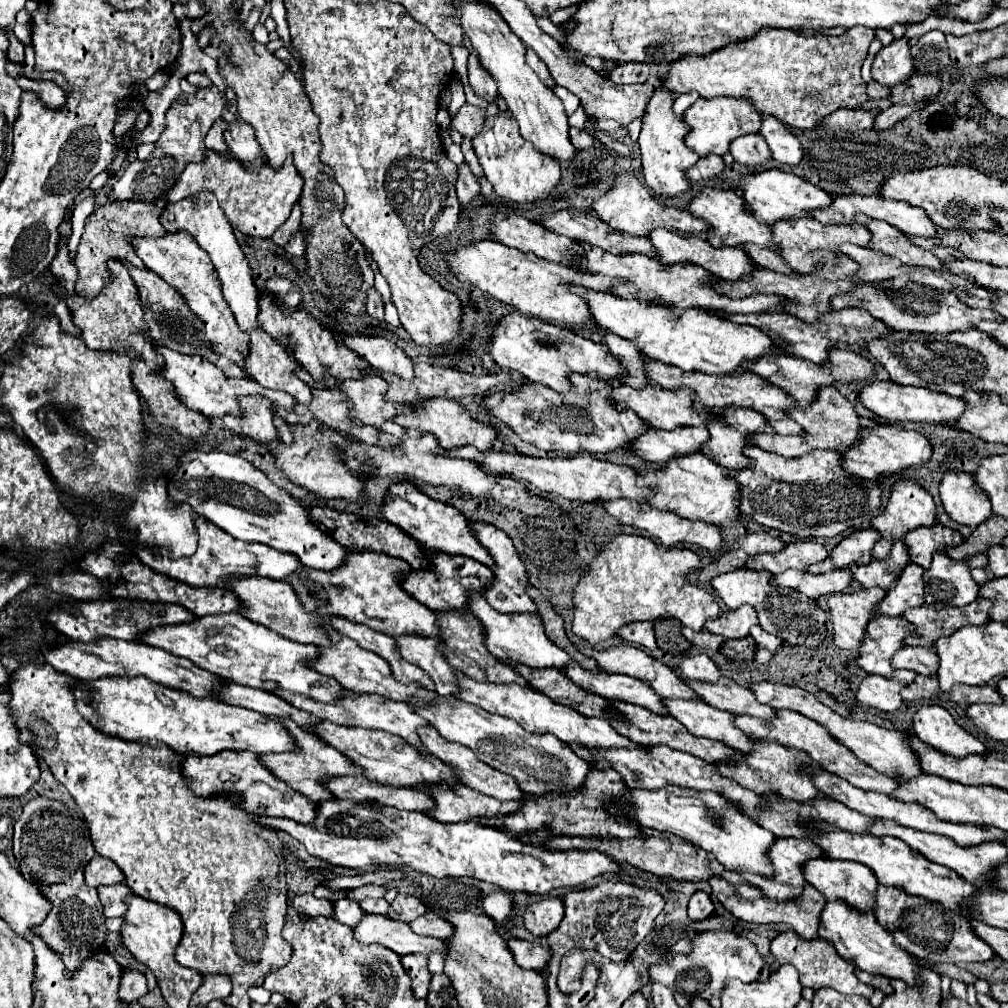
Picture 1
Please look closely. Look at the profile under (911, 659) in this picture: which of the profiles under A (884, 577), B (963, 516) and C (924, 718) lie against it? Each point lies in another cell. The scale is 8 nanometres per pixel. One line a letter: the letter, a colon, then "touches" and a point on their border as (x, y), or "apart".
A: apart
B: apart
C: apart

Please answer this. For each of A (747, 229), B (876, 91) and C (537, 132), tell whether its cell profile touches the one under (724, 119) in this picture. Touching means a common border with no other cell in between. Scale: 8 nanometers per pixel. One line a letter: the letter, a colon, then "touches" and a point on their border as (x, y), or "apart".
A: apart
B: apart
C: apart

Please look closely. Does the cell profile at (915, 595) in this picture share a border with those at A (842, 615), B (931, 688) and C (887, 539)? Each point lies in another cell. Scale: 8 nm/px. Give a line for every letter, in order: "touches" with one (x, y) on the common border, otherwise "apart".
A: touches (877, 602)
B: apart
C: apart

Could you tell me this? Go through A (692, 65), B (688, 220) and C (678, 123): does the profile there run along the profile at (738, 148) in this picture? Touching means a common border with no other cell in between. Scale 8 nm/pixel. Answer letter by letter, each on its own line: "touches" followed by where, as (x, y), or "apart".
A: apart
B: apart
C: apart

